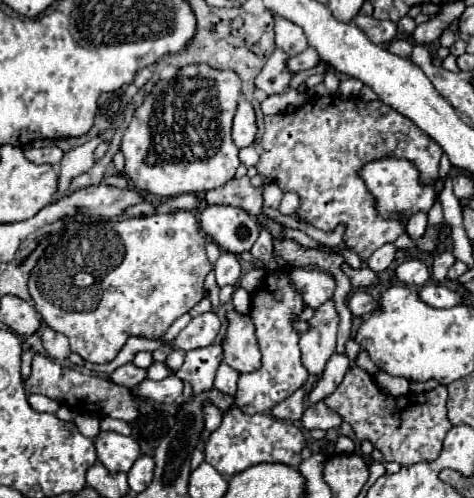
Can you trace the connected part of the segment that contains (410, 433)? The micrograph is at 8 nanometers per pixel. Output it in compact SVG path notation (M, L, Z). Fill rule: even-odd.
M351 366L351 370L345 374L343 382L337 386L337 390L327 396L323 402L335 410L347 424L351 424L355 436L359 442L369 440L377 450L385 450L387 462L399 462L401 466L411 466L419 462L433 462L441 454L443 438L453 428L447 420L447 388L437 386L429 392L421 394L405 394L405 396L389 396L385 394L375 378L367 374L359 366Z

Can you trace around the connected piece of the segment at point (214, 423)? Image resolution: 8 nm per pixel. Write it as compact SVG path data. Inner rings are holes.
M207 402L207 404L203 406L203 416L205 416L205 428L207 428L209 432L217 430L217 426L221 424L221 410L219 410L215 404Z

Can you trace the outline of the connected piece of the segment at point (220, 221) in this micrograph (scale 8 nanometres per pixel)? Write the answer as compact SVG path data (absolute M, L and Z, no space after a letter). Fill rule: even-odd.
M207 206L199 214L201 228L215 240L215 244L233 254L251 250L259 238L259 222L245 210L235 206Z

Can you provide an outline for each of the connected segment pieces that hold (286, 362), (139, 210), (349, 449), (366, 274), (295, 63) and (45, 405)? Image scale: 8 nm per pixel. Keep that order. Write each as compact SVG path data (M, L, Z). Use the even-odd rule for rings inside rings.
M289 268L269 270L261 284L251 294L251 320L255 324L255 336L261 350L261 368L249 374L239 376L235 406L245 414L259 414L269 412L275 404L291 396L297 388L301 388L309 372L301 362L301 348L299 348L299 332L295 332L293 324L297 322L299 314L305 310L303 296L291 284Z
M143 202L143 204L129 208L125 214L127 216L151 216L151 214L155 214L155 206L151 202Z
M341 436L335 442L335 452L337 454L353 454L355 452L355 442L349 436Z
M343 264L343 270L345 270L345 274L351 278L353 288L373 288L373 286L377 286L377 284L381 282L379 276L377 276L373 270L369 270L369 268L353 270L349 264Z
M307 48L307 50L303 50L301 54L289 58L289 68L291 68L293 72L303 72L303 70L313 68L319 60L321 60L321 58L319 58L317 50L315 50L315 48Z
M29 394L27 396L29 400L29 406L35 410L35 412L47 412L47 414L55 414L59 410L59 402L53 402L51 398L43 396L43 394Z

